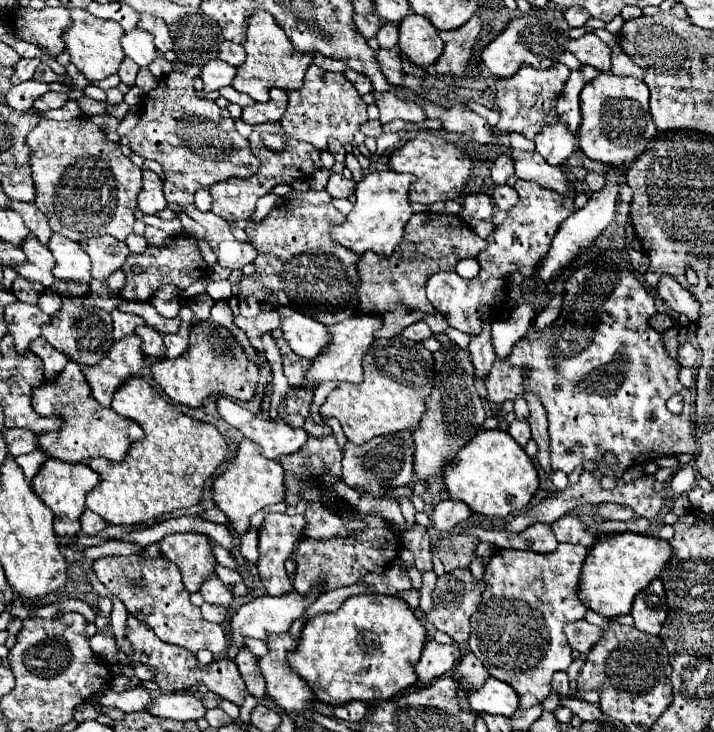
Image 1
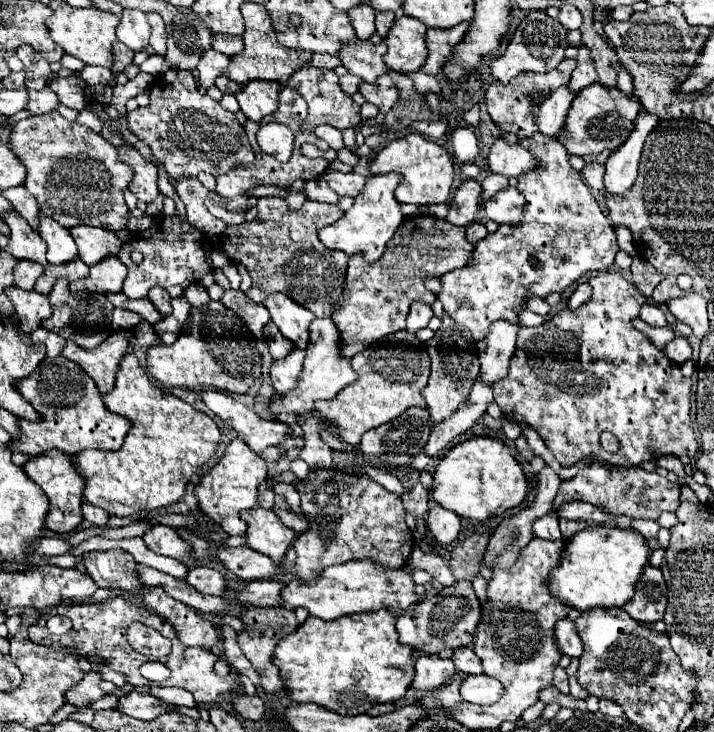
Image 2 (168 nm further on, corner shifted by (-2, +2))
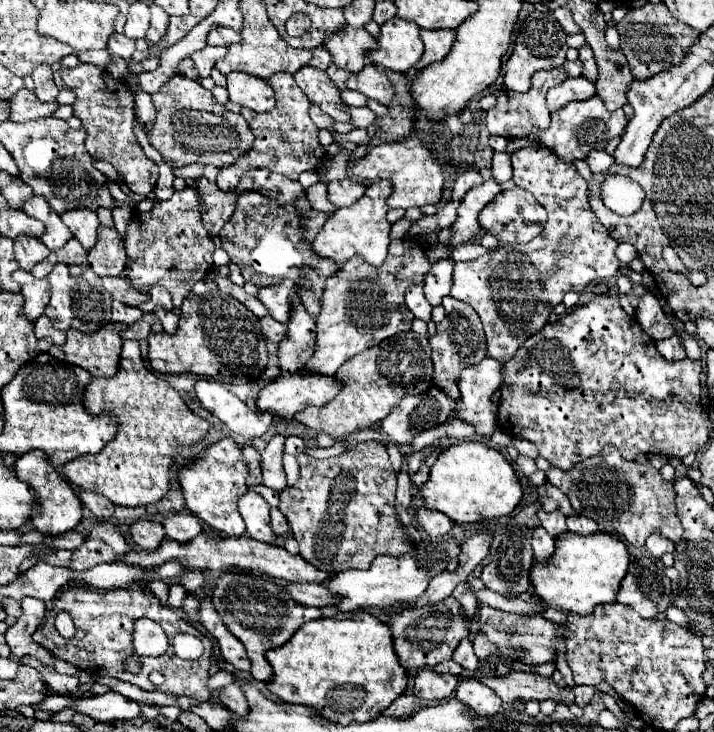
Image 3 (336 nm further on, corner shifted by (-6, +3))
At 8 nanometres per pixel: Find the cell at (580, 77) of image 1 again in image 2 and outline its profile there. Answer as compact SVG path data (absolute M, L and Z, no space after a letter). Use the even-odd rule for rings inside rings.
M581 45L579 55L577 55L577 67L575 67L567 87L573 89L573 93L577 93L583 87L591 85L593 81L597 81L597 71L595 71L595 65L593 65L593 57L591 57L589 49L585 49L585 45Z

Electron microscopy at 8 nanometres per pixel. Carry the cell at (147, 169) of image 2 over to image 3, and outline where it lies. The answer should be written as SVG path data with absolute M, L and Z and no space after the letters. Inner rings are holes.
M79 64L77 68L61 68L63 84L77 94L73 114L83 122L87 132L85 148L97 160L107 160L123 176L127 188L135 194L147 196L155 190L159 168L143 154L133 132L133 92L125 80L113 78L107 70L93 64Z

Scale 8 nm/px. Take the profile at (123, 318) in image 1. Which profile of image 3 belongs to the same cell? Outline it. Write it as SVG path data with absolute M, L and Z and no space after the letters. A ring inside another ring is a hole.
M113 300L113 316L111 316L111 320L113 320L113 322L133 324L133 322L137 322L141 316L143 316L143 312L141 312L139 308L125 306L125 304L121 304L121 302L115 302L115 300Z

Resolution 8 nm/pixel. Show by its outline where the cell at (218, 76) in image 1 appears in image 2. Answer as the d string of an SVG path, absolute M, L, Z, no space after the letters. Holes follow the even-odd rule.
M213 49L205 51L203 57L201 57L201 61L199 61L199 65L197 65L201 87L203 87L203 89L213 87L215 79L217 79L219 75L223 75L223 69L229 65L229 61L231 61L231 57L223 55L223 53L217 53L217 51L213 51Z

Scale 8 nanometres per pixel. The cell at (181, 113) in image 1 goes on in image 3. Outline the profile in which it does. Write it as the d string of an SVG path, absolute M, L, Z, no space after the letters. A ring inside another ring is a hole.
M175 74L173 80L165 82L159 92L153 94L153 104L157 110L157 120L147 138L173 168L193 162L227 168L253 146L255 136L245 118L217 104L211 92L195 80Z

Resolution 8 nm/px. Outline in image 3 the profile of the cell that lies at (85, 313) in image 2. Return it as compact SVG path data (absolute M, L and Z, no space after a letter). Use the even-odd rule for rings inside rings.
M55 264L53 272L47 276L51 284L51 302L45 308L45 314L51 318L57 330L79 330L79 332L97 332L111 322L111 296L105 292L101 278L93 270L85 270L81 276L71 276L67 264Z

